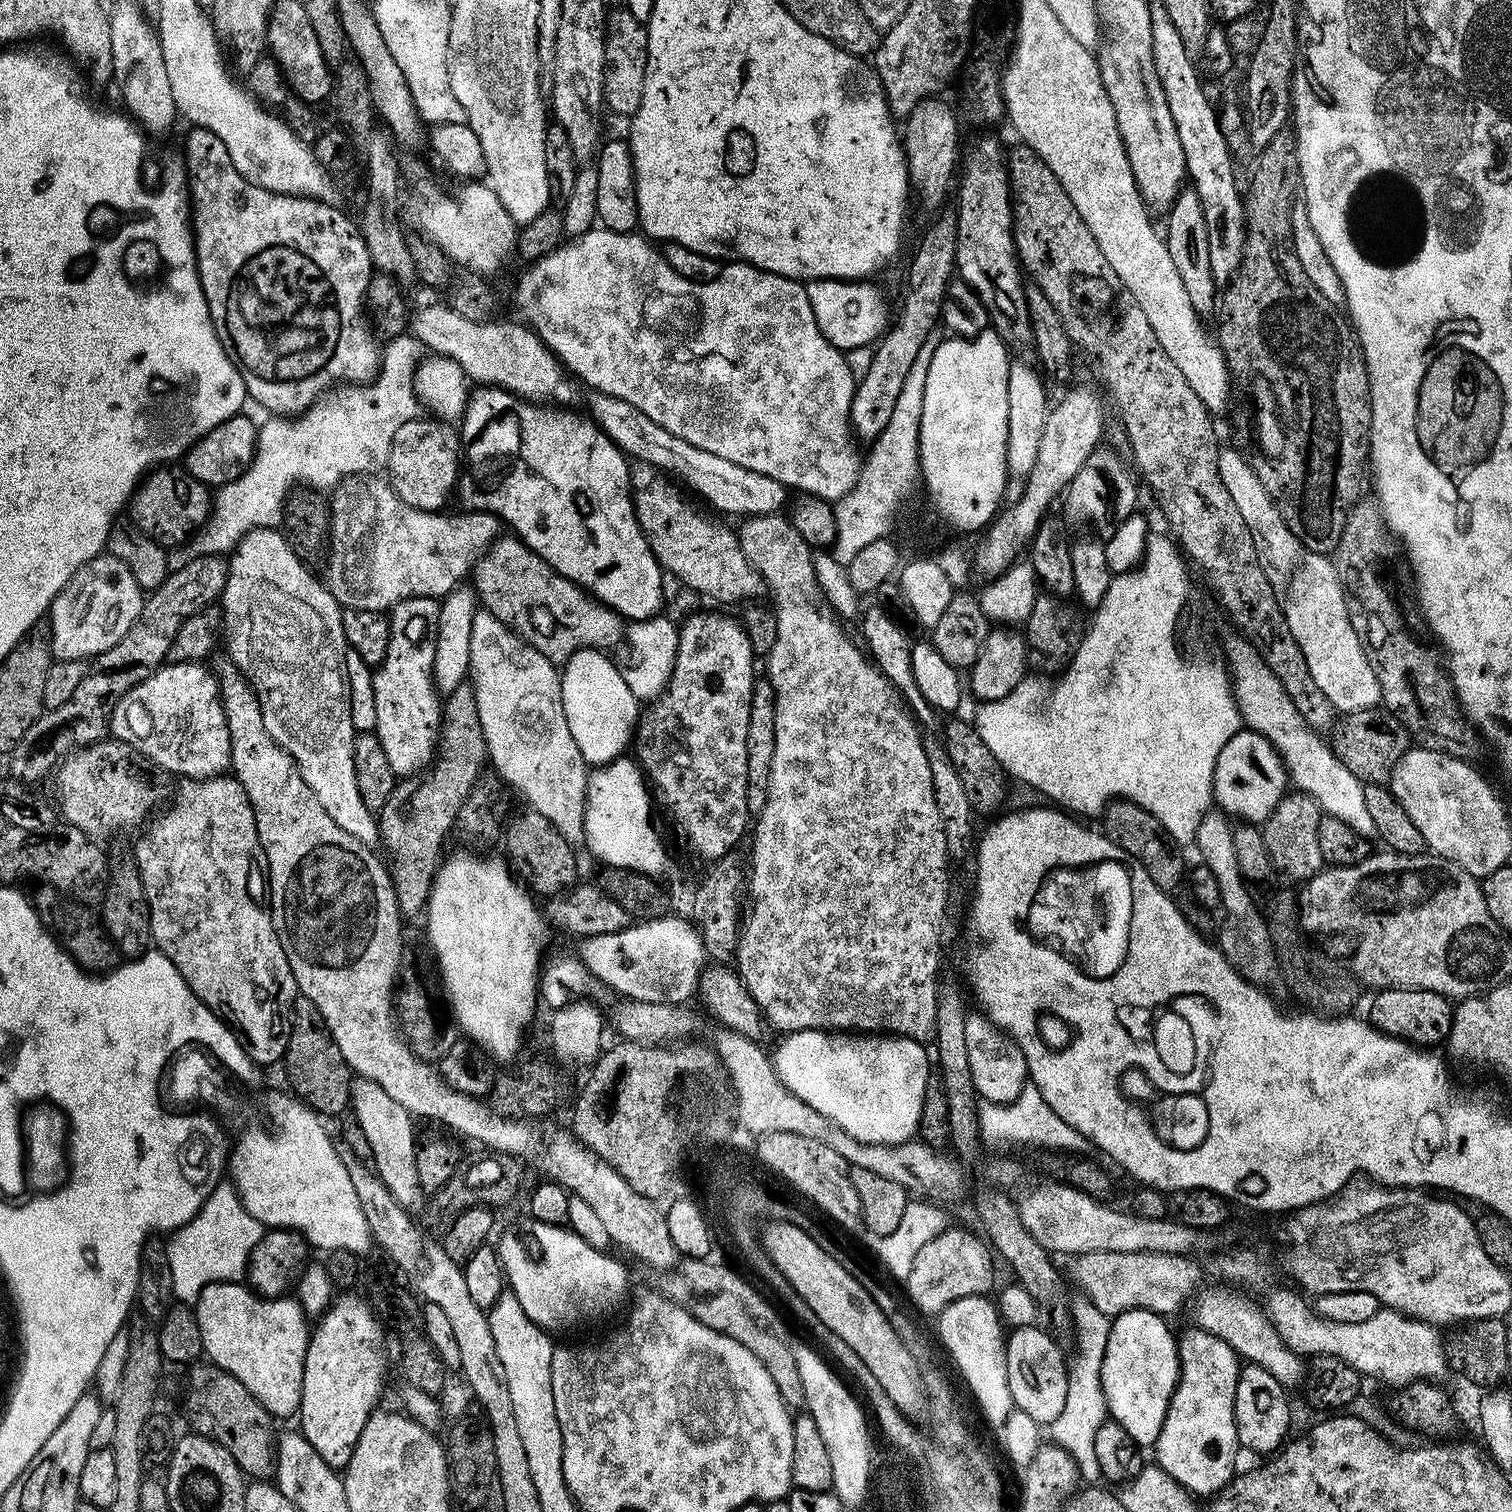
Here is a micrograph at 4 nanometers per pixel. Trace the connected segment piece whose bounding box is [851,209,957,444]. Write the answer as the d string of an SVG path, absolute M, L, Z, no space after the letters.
M950 209L925 232L908 270L907 290L900 314L877 343L877 350L864 376L861 375L857 383L851 402L852 429L866 444L874 442L890 422L894 406L903 397L906 376L913 368L930 332L939 323L945 290L955 273L956 246L957 213Z

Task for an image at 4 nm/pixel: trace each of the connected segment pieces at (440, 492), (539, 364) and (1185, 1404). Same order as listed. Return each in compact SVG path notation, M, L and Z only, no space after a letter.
M439 418L424 419L406 422L394 434L386 476L402 502L421 512L435 512L445 507L444 499L451 494L460 472L462 476L462 440L451 423Z
M442 302L428 304L416 313L411 313L410 332L419 338L431 353L458 362L458 366L462 366L464 375L473 385L505 388L524 402L571 405L568 403L572 400L572 384L567 380L569 377L552 349L544 345L544 341L531 327L523 323L498 323L470 321Z
M1195 1326L1180 1332L1178 1343L1180 1376L1154 1445L1155 1463L1193 1496L1211 1498L1228 1487L1237 1471L1236 1391L1242 1361L1222 1338Z

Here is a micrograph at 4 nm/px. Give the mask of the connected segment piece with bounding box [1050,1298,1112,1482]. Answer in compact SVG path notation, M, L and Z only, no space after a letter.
M1087 1298L1079 1299L1071 1301L1070 1328L1072 1332L1076 1331L1076 1353L1067 1361L1066 1406L1062 1406L1062 1414L1058 1414L1058 1418L1054 1418L1050 1425L1050 1440L1074 1460L1079 1475L1085 1481L1096 1482L1101 1479L1101 1475L1094 1451L1094 1437L1098 1435L1098 1426L1102 1426L1109 1415L1106 1398L1103 1396L1102 1362L1107 1339L1110 1338L1112 1320L1102 1314L1102 1310L1095 1308Z

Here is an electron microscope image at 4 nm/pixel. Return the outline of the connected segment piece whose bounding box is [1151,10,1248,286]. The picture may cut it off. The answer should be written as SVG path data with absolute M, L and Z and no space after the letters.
M1156 10L1152 13L1151 20L1151 46L1154 50L1154 66L1155 70L1158 72L1159 81L1162 82L1163 93L1166 94L1167 105L1170 109L1170 116L1174 119L1175 130L1178 132L1178 140L1182 145L1182 152L1185 158L1185 173L1187 179L1190 181L1191 187L1195 188L1196 193L1198 194L1198 198L1202 202L1202 214L1206 214L1206 234L1210 238L1210 270L1214 270L1214 278L1216 279L1217 285L1224 286L1231 281L1232 277L1239 273L1243 262L1244 262L1244 243L1246 242L1246 238L1248 237L1248 233L1246 231L1246 225L1244 223L1244 202L1245 197L1242 195L1242 188L1236 185L1236 168L1232 165L1234 162L1234 156L1230 151L1230 147L1228 145L1228 140L1225 134L1222 133L1219 122L1219 115L1216 108L1213 108L1207 94L1204 92L1204 88L1202 86L1201 80L1198 78L1198 72L1195 66L1192 64L1194 62L1193 57L1188 53L1188 50L1184 44L1184 40L1172 24L1172 20L1170 20L1163 10Z

